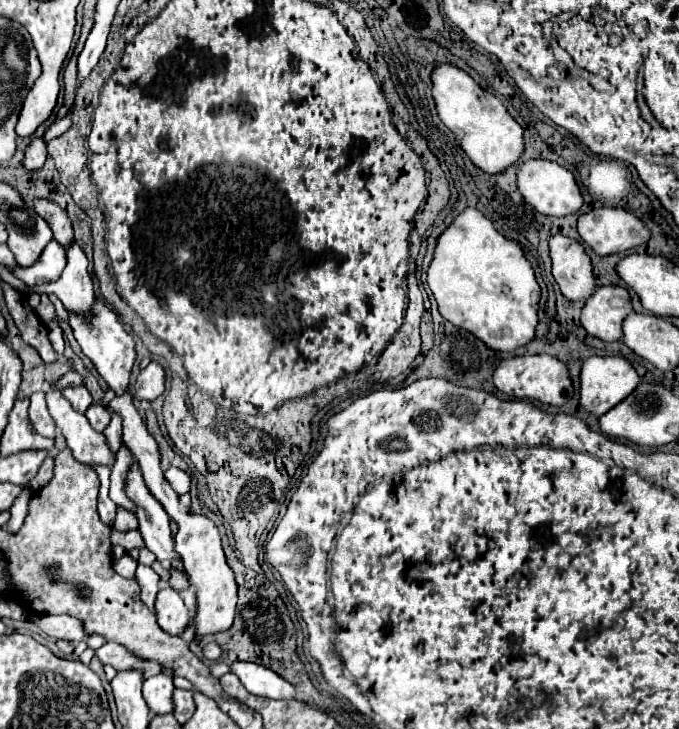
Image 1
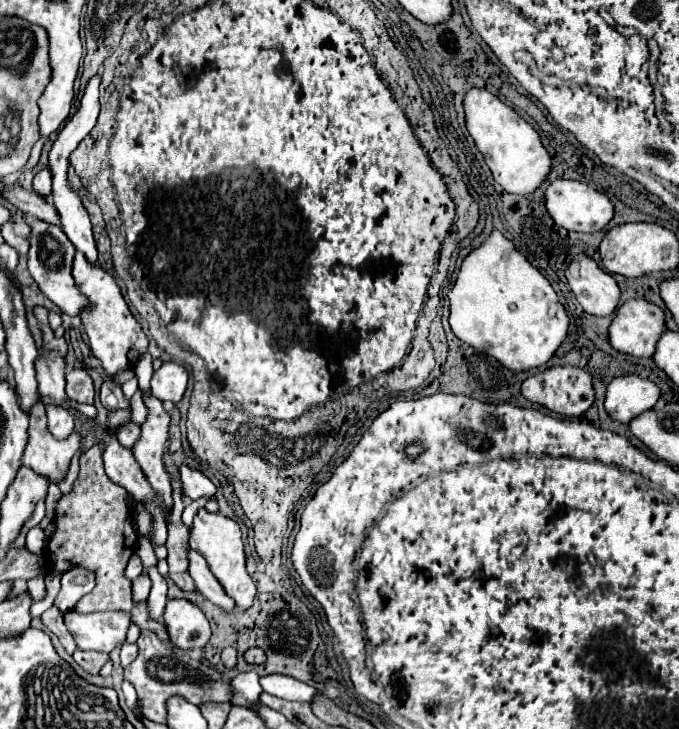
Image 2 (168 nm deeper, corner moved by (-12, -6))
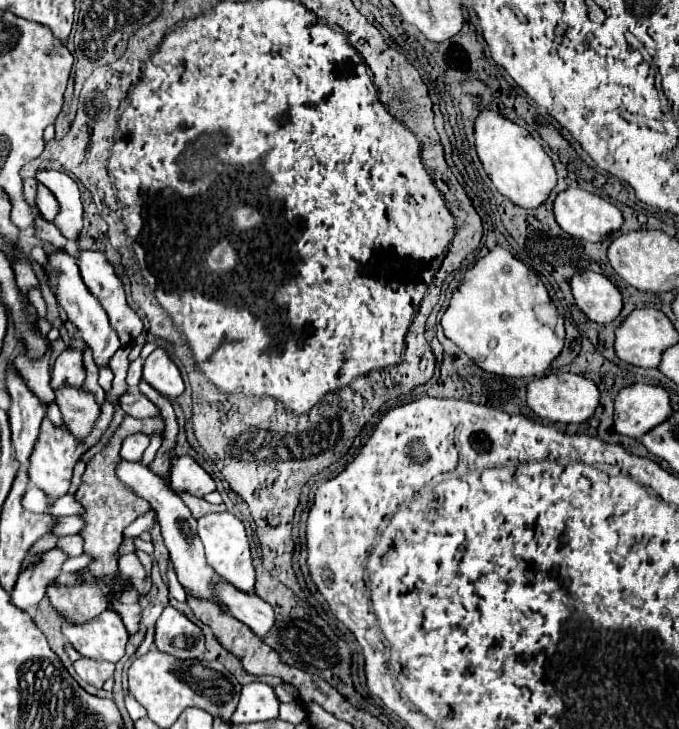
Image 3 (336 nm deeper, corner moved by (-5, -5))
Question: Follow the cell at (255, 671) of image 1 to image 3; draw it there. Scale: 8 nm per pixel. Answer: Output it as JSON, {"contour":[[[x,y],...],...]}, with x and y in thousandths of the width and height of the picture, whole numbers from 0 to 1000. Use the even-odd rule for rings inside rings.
{"contour":[[[411,937],[402,942],[405,945],[405,953],[414,964],[434,964],[437,962],[437,945],[426,937]]]}

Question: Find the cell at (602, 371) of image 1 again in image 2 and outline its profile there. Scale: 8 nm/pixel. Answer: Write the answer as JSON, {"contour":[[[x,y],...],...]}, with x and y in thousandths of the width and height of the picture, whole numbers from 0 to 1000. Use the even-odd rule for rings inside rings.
{"contour":[[[913,516],[895,527],[892,565],[916,579],[928,582],[937,571],[960,562],[972,546],[972,532],[943,516]]]}

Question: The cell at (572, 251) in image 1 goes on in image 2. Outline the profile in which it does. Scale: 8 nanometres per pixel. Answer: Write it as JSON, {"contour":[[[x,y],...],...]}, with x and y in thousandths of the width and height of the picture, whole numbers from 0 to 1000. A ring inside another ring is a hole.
{"contour":[[[851,348],[834,368],[834,381],[848,412],[872,433],[898,433],[910,422],[913,395],[907,384],[881,368],[863,348]]]}

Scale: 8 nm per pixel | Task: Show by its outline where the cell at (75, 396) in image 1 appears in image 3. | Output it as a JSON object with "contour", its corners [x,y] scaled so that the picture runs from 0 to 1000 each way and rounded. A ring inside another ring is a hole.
{"contour":[[[99,479],[90,484],[81,495],[78,514],[75,514],[75,531],[90,534],[93,528],[102,531],[119,531],[125,523],[125,506],[122,506],[122,484]]]}

